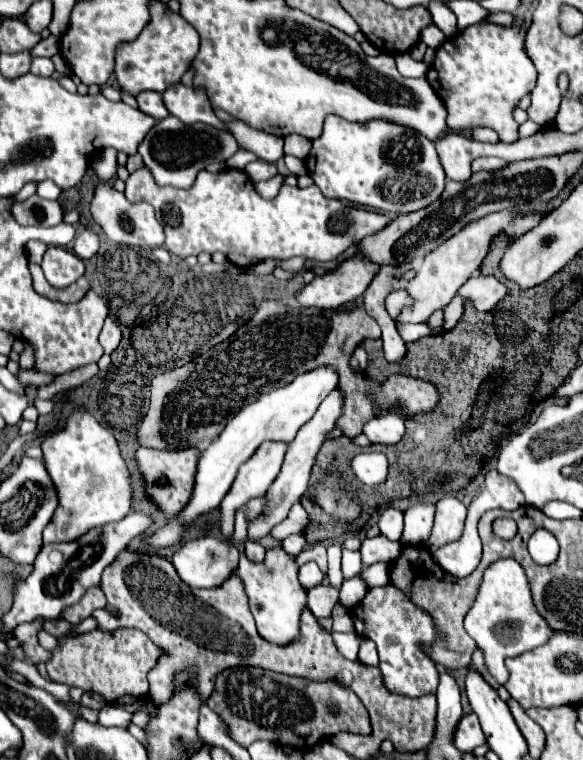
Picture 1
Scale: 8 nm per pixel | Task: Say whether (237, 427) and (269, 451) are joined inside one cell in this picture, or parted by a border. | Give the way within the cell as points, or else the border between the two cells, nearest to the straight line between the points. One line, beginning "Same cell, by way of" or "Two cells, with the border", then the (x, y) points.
Two cells, with the border (218, 512), (224, 496), (226, 496), (236, 479), (238, 468), (256, 452), (261, 443), (267, 441), (289, 443)

